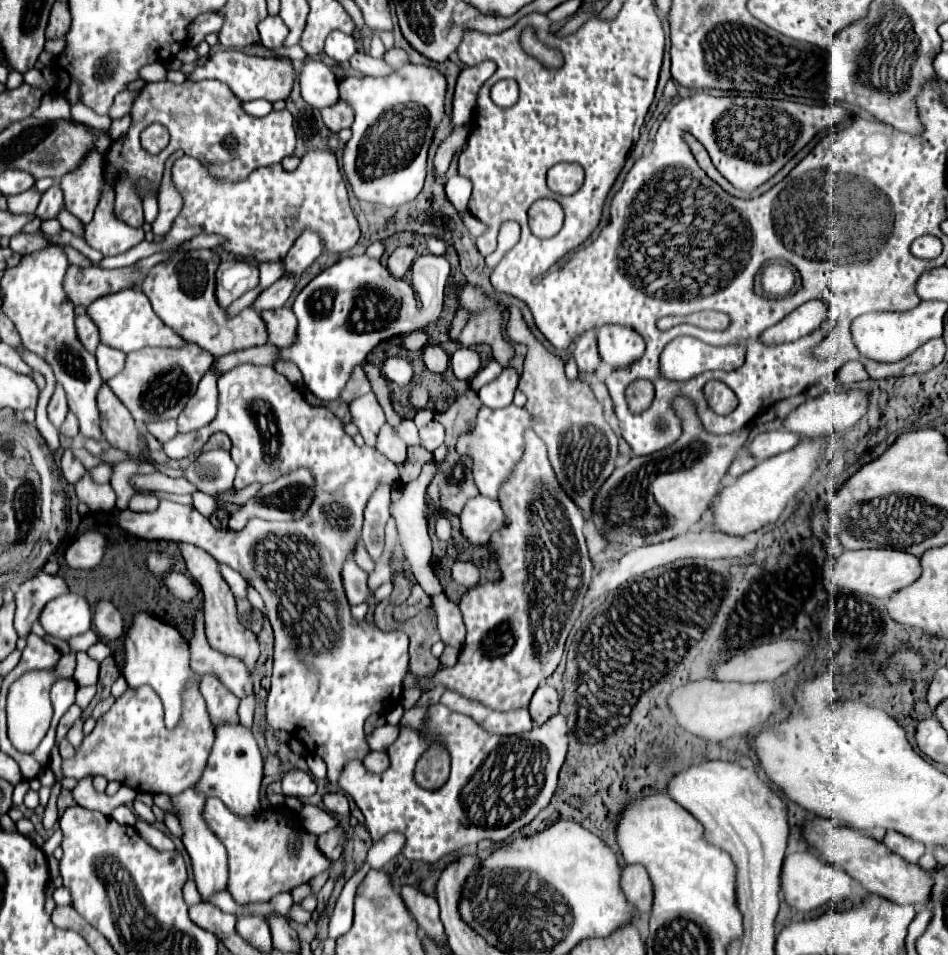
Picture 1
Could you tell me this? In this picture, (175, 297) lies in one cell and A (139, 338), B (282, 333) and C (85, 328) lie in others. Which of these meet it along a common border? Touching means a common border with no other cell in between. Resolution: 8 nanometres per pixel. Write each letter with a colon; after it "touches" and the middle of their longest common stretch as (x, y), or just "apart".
A: touches (161, 319)
B: touches (264, 326)
C: apart

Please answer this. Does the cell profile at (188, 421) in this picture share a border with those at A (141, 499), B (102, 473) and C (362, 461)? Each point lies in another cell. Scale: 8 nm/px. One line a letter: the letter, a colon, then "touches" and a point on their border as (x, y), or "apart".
A: apart
B: apart
C: touches (216, 413)

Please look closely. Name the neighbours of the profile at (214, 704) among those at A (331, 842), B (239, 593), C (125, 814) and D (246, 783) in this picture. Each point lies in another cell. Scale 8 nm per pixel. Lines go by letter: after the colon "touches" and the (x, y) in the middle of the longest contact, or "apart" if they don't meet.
A: apart
B: apart
C: apart
D: touches (226, 725)

